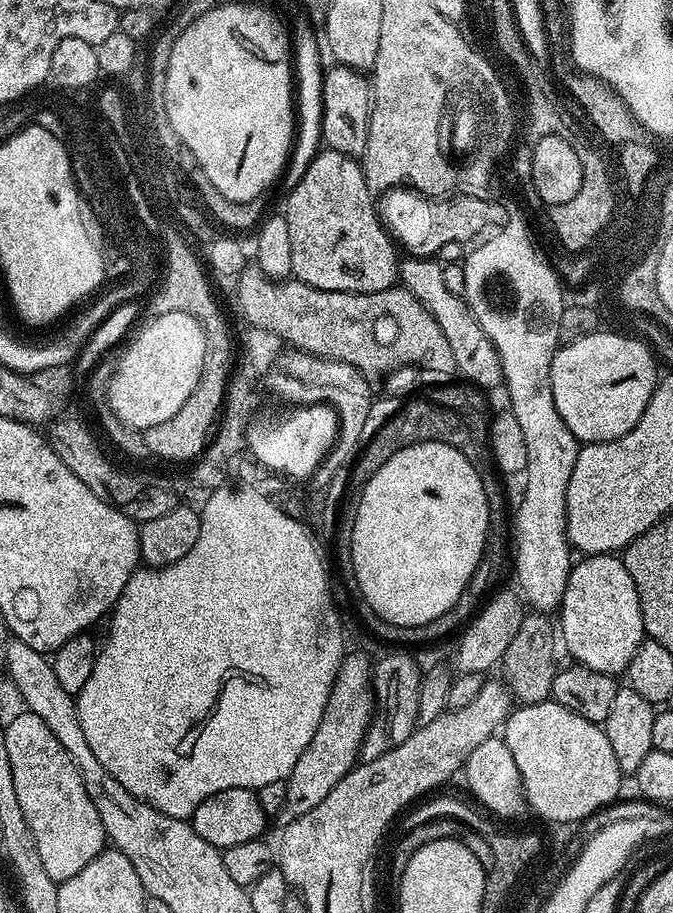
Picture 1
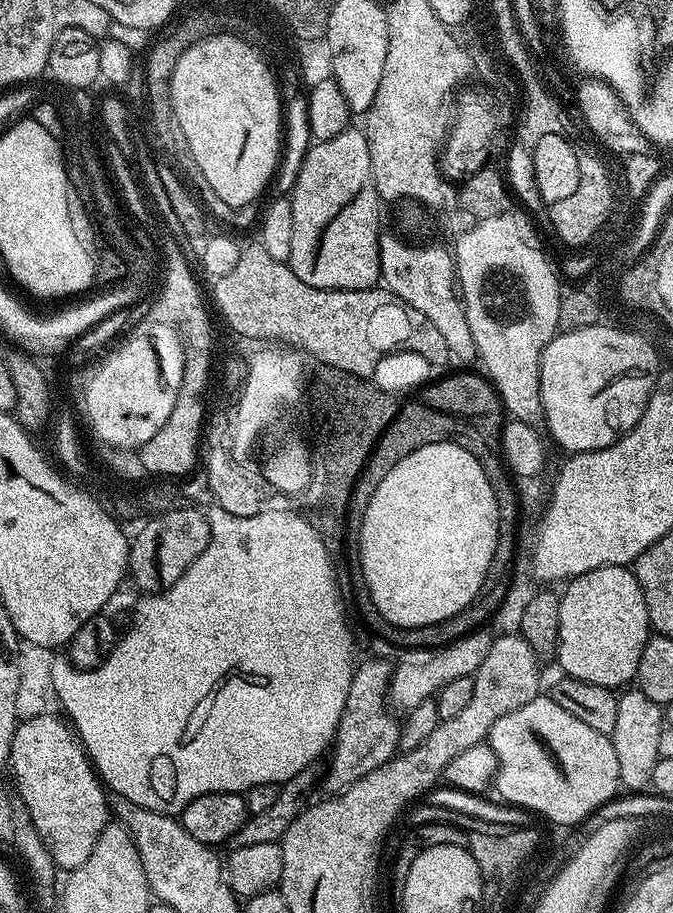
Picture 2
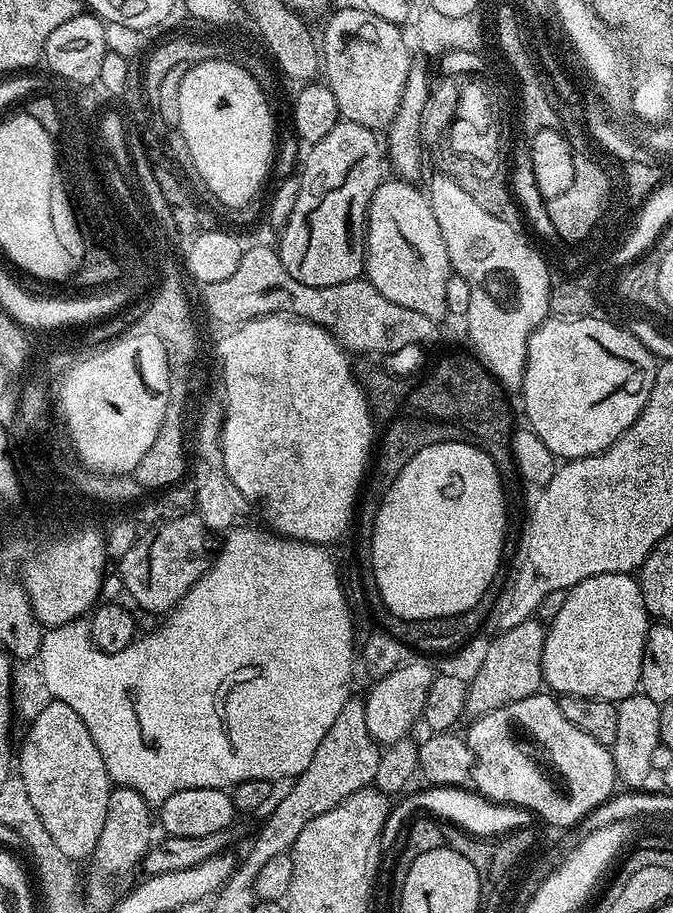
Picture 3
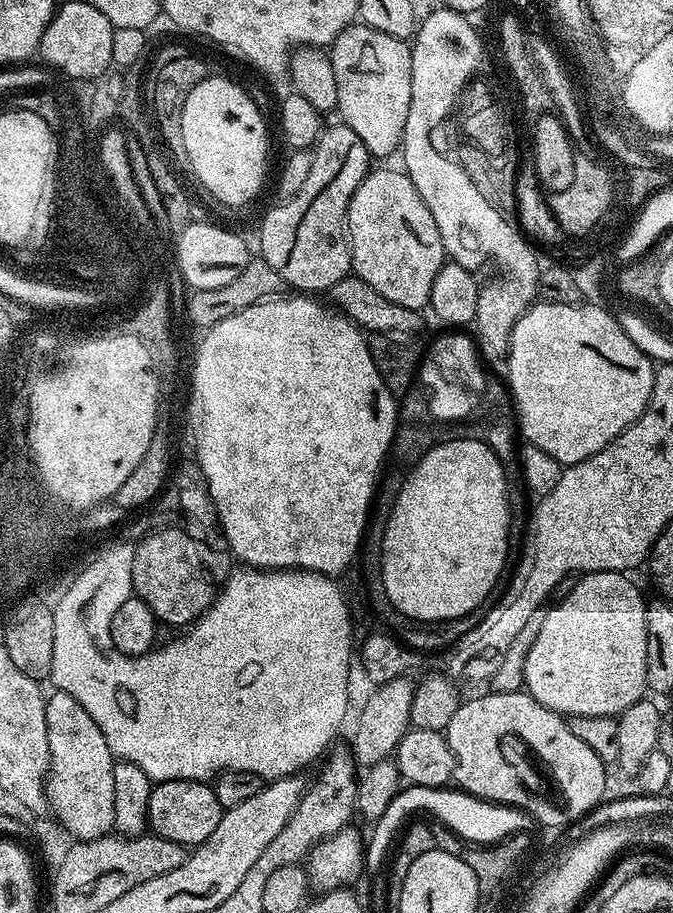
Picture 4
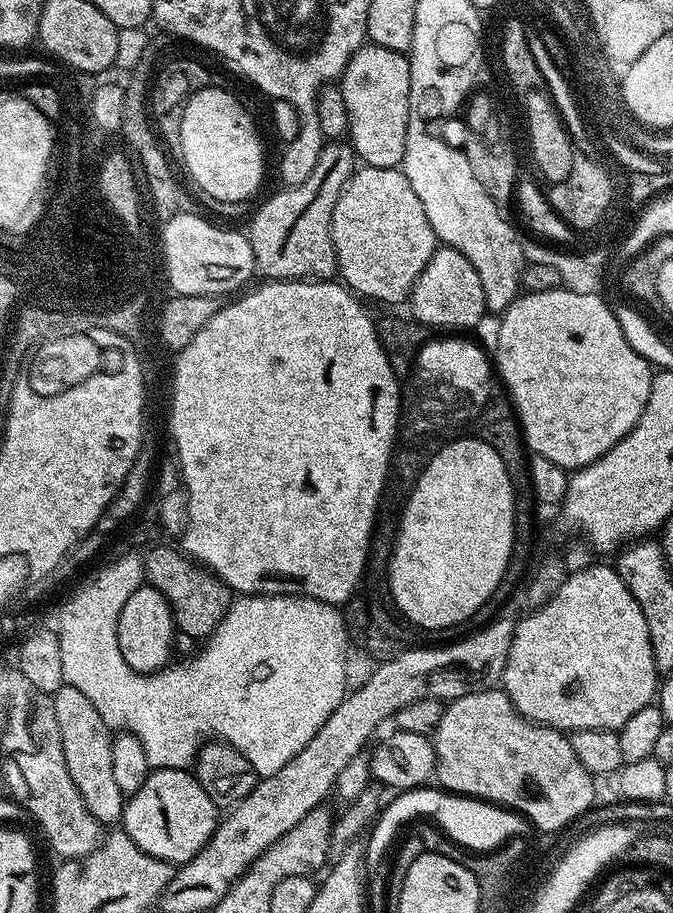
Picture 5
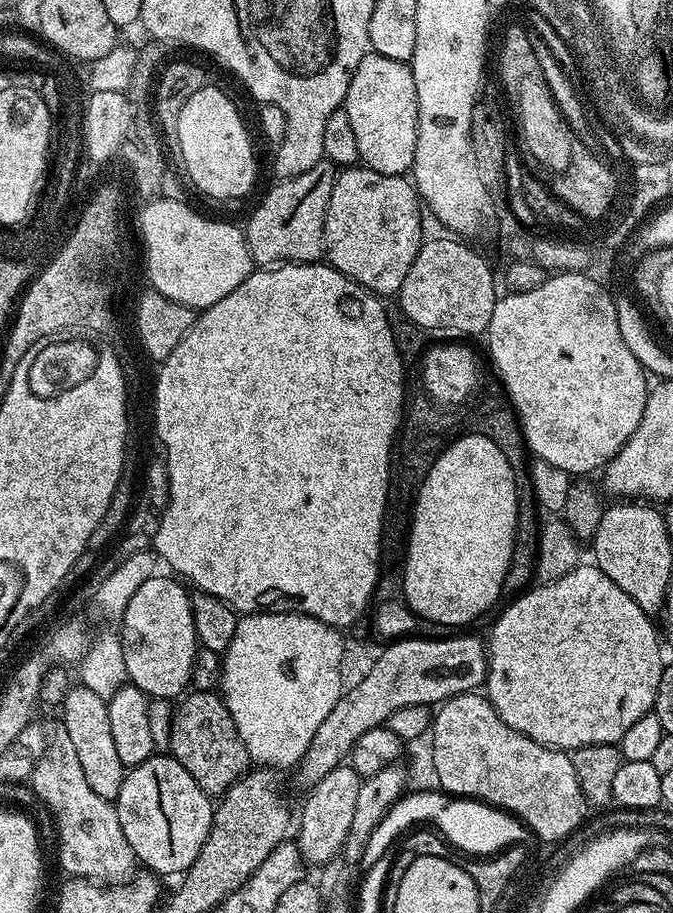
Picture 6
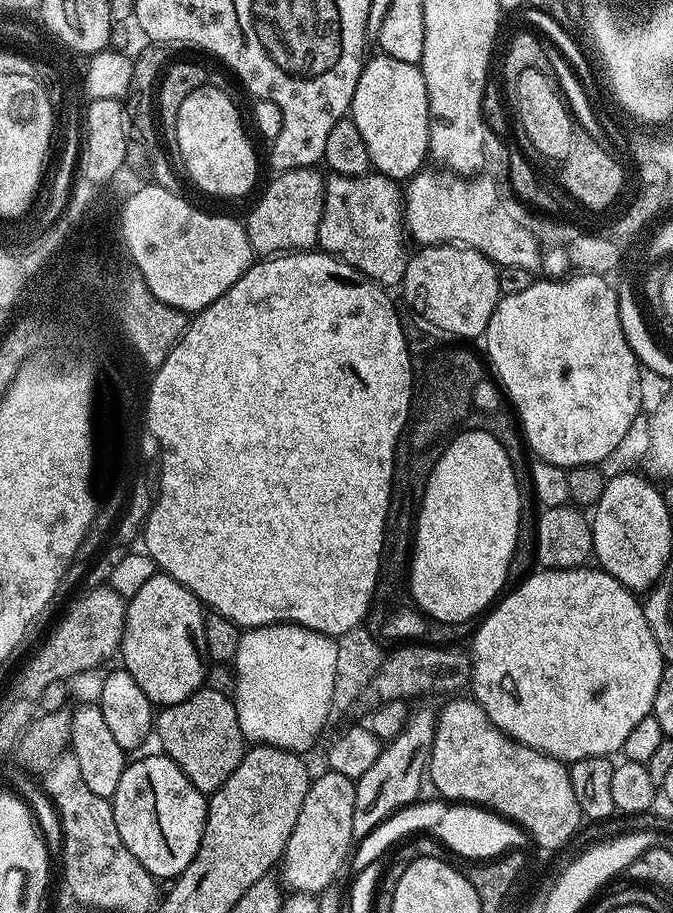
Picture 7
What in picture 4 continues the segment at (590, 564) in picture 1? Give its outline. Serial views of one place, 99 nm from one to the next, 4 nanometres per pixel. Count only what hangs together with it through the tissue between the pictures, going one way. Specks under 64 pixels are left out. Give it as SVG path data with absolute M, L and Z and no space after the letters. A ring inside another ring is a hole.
M589 572L576 581L565 600L547 609L546 620L526 654L524 688L542 706L565 718L574 716L619 717L634 702L645 699L646 599L623 572Z

